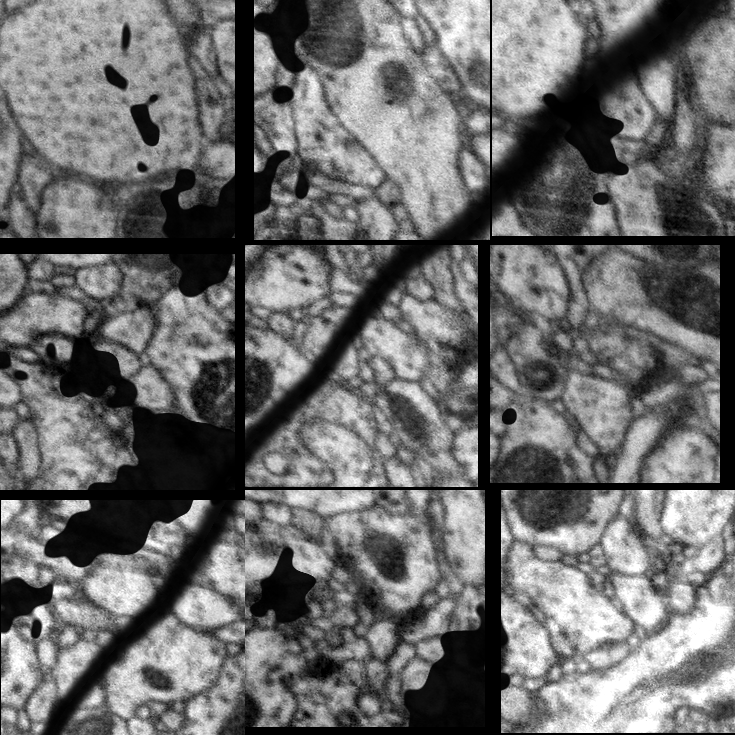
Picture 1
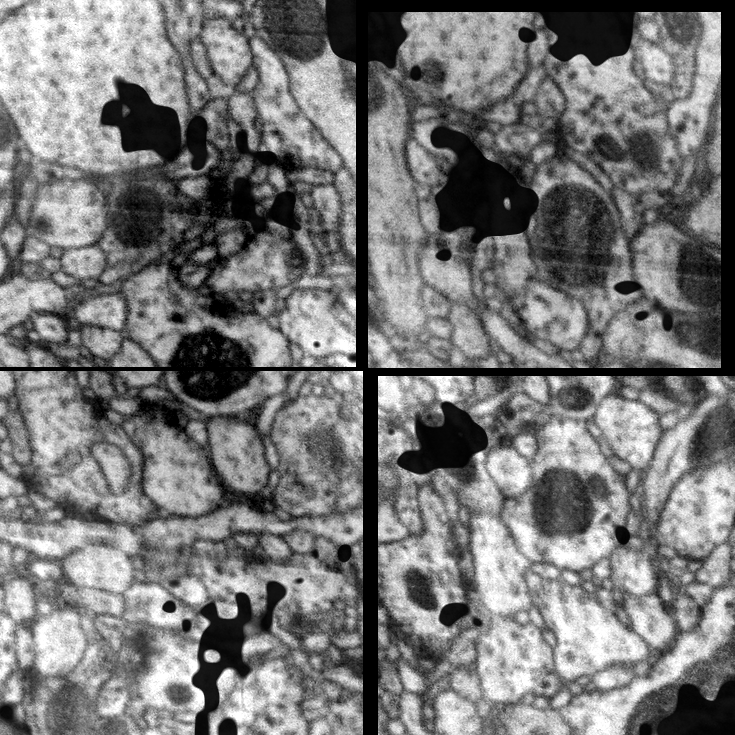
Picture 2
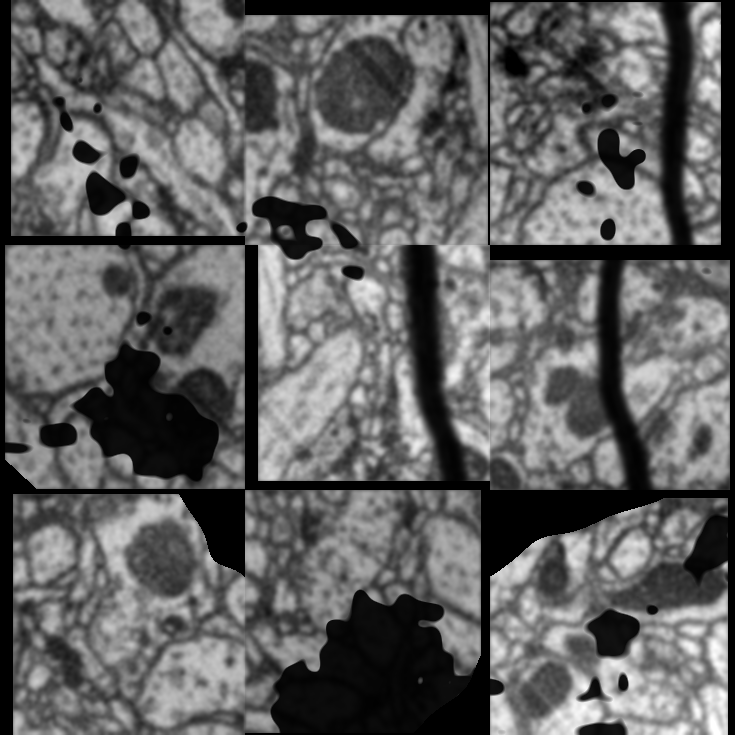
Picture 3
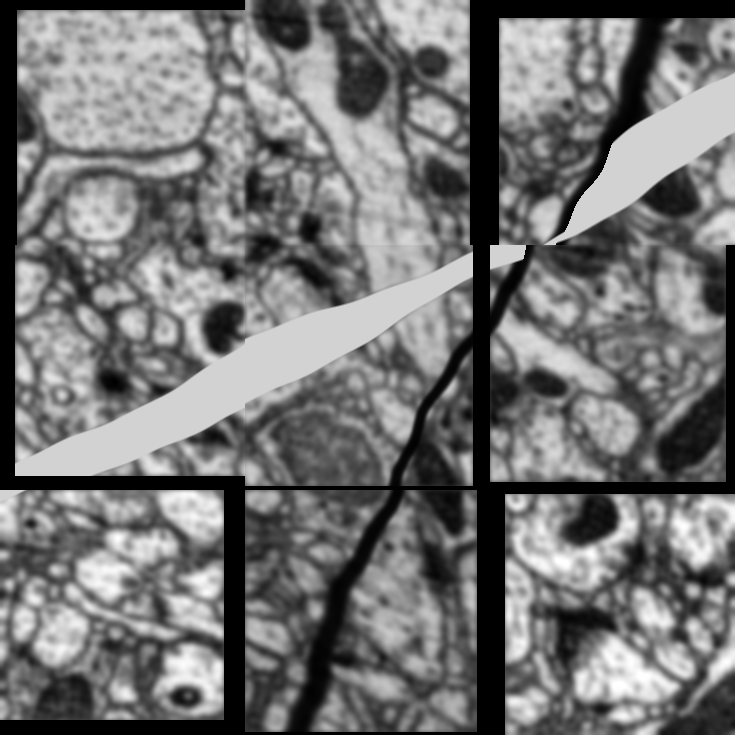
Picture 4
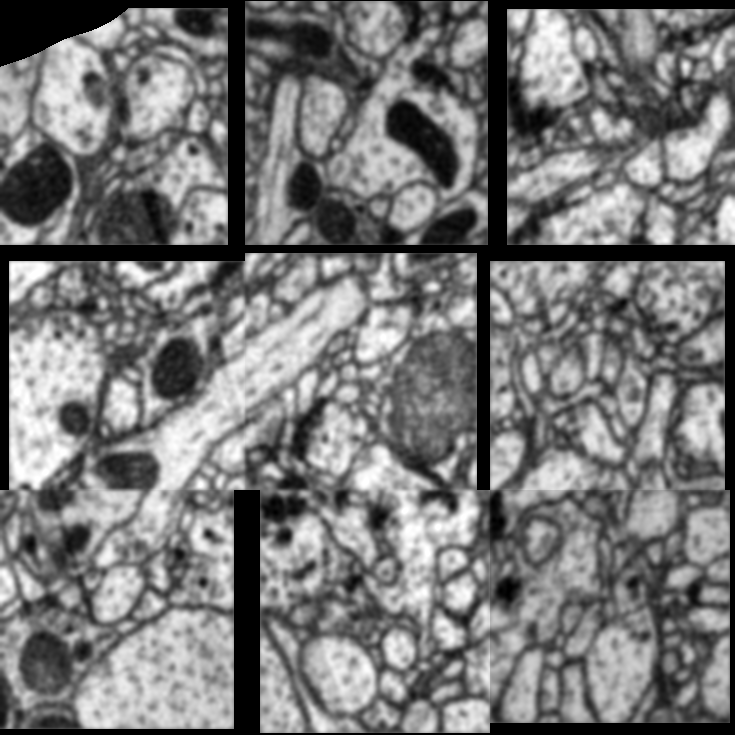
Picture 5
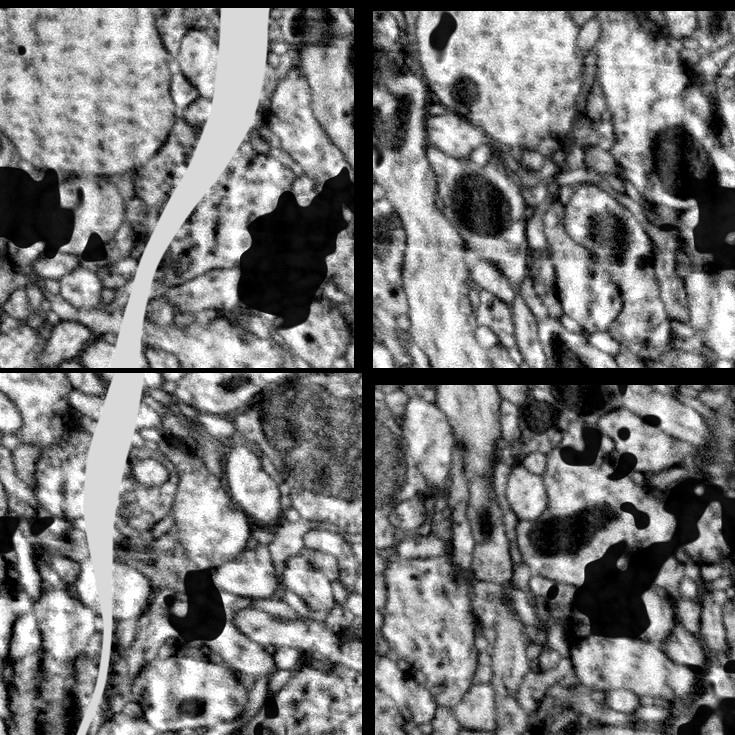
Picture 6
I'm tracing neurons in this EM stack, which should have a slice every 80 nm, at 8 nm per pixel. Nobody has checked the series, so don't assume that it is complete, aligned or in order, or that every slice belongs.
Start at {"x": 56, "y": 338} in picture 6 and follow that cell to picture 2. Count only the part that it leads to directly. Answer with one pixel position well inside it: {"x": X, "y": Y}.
{"x": 110, "y": 311}

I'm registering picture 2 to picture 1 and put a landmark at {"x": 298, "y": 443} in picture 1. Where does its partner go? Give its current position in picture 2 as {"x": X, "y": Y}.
{"x": 327, "y": 468}

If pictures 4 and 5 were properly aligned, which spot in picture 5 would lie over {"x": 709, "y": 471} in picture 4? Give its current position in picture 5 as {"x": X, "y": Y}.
{"x": 323, "y": 8}

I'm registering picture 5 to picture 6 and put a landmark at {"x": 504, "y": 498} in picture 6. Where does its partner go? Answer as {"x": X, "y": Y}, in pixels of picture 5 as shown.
{"x": 424, "y": 222}

